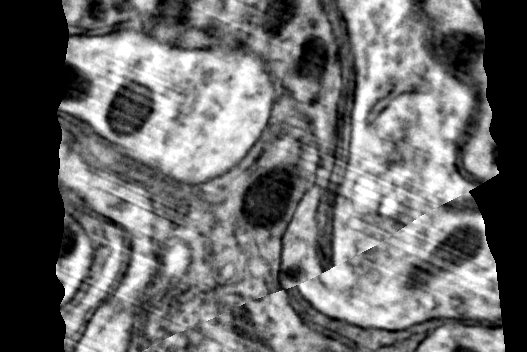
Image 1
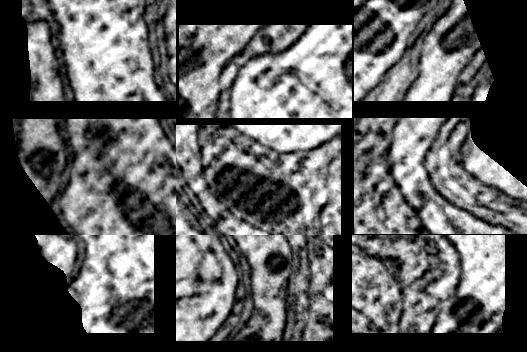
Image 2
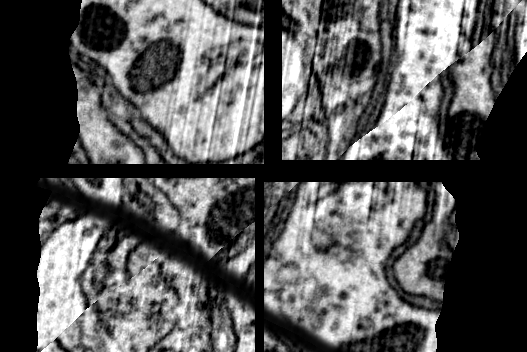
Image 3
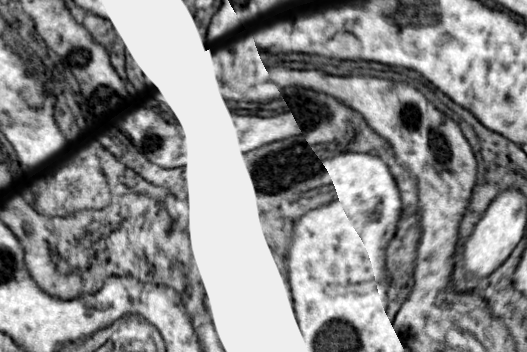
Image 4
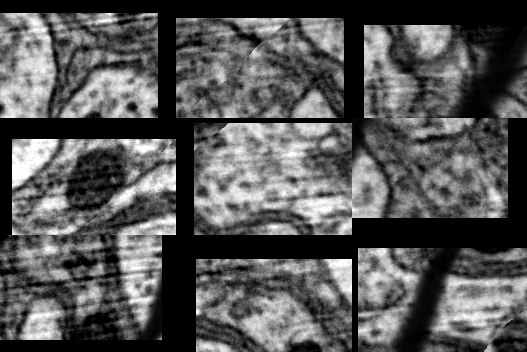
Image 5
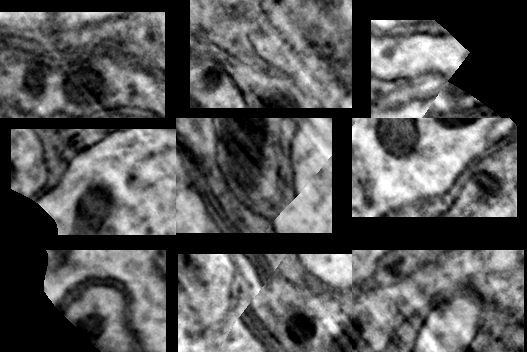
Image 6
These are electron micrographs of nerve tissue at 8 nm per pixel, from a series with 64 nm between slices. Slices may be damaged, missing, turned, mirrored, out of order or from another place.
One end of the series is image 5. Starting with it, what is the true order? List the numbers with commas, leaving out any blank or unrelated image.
5, 1, 3, 6, 2, 4

